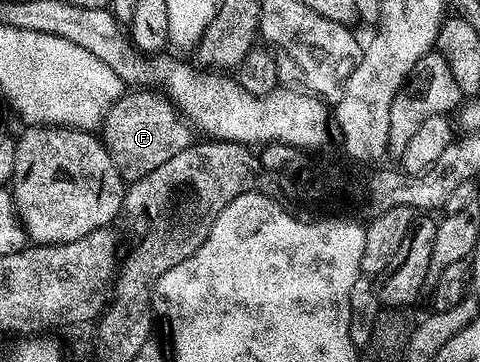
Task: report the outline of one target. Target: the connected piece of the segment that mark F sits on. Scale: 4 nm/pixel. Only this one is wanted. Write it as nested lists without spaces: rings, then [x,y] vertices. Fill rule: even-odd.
[[[151,90],[128,91],[107,114],[107,136],[104,136],[103,143],[127,182],[140,179],[154,168],[159,168],[165,164],[165,152],[167,159],[171,160],[178,152],[191,146],[195,138],[188,123],[181,124],[175,119],[177,112],[171,100],[164,95],[161,97],[153,93],[155,92]]]

